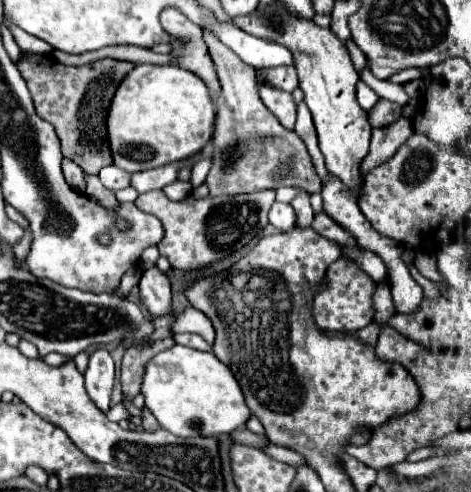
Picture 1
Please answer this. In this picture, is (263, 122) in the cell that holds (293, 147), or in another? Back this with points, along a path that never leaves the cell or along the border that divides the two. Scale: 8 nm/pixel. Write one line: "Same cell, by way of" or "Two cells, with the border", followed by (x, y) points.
Same cell, by way of (280, 133)

